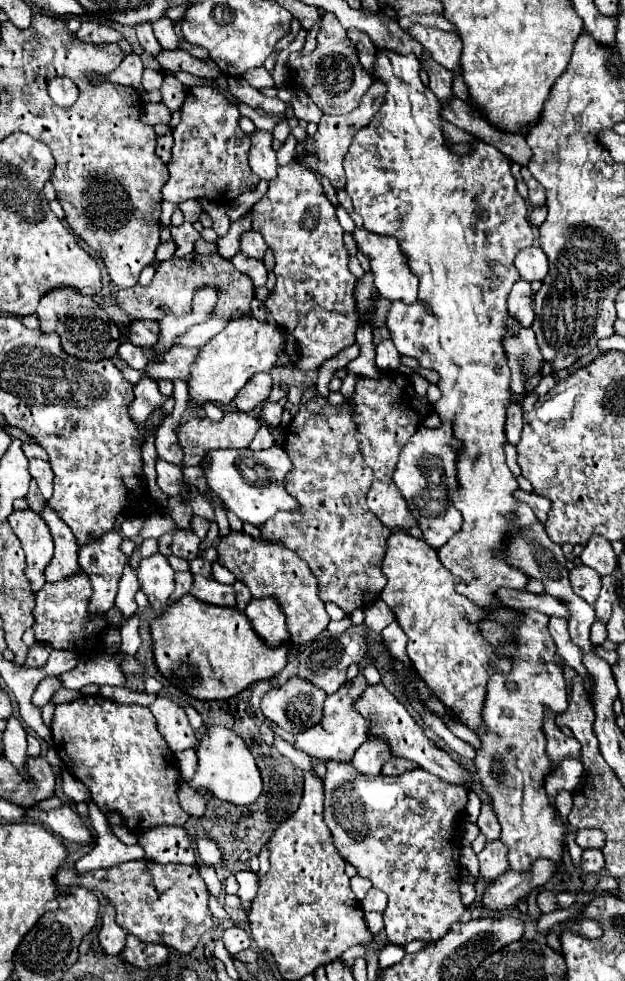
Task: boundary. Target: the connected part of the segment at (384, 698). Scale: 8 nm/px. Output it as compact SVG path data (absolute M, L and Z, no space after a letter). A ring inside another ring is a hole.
M375 684L375 686L367 686L363 696L357 700L357 710L371 718L371 734L383 736L389 740L393 756L401 756L407 760L417 762L423 770L439 776L441 780L447 780L449 784L463 784L463 786L473 786L473 772L459 766L447 752L443 752L441 748L435 746L435 742L431 742L425 732L421 730L421 726L413 720L413 716L405 710L403 704L397 702L397 698L393 694L389 694L385 690L383 684Z

